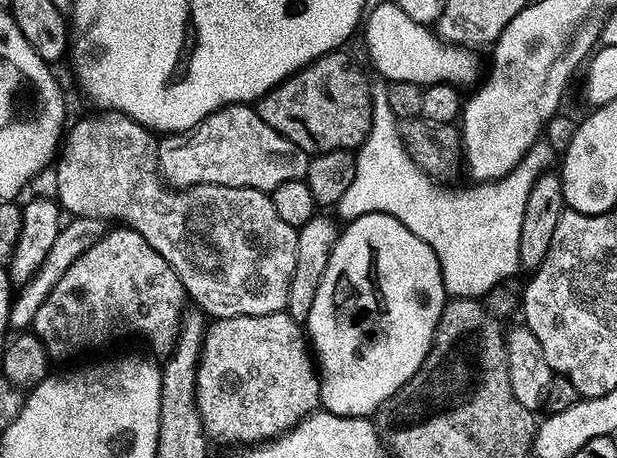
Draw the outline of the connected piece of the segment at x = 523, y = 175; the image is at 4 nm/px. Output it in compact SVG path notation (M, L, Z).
M378 83L372 85L372 123L370 125L370 131L366 135L363 145L360 146L356 153L356 166L354 167L354 179L350 182L350 188L346 191L346 195L342 195L340 204L338 206L338 212L344 216L344 219L351 219L353 217L361 217L362 215L370 215L371 213L385 213L390 215L394 219L398 219L398 223L405 225L410 232L414 235L418 235L418 239L422 239L422 243L426 243L434 251L434 255L438 259L440 264L440 270L442 271L442 283L444 284L445 294L449 298L455 299L458 297L471 297L473 299L483 299L488 292L491 291L495 285L503 285L516 273L516 269L521 268L520 255L518 253L519 239L522 236L522 215L526 215L526 199L530 195L530 187L534 187L534 183L537 179L543 175L543 173L549 172L553 168L552 157L554 157L554 150L547 140L541 139L533 143L530 147L530 151L526 151L526 155L520 162L509 171L505 177L500 177L496 181L486 181L475 186L476 190L473 191L472 197L455 197L448 189L443 189L443 184L437 183L433 178L429 177L427 173L416 166L410 159L410 155L406 151L404 146L404 140L400 137L400 121L396 113L392 110L392 105L388 102L388 93Z

